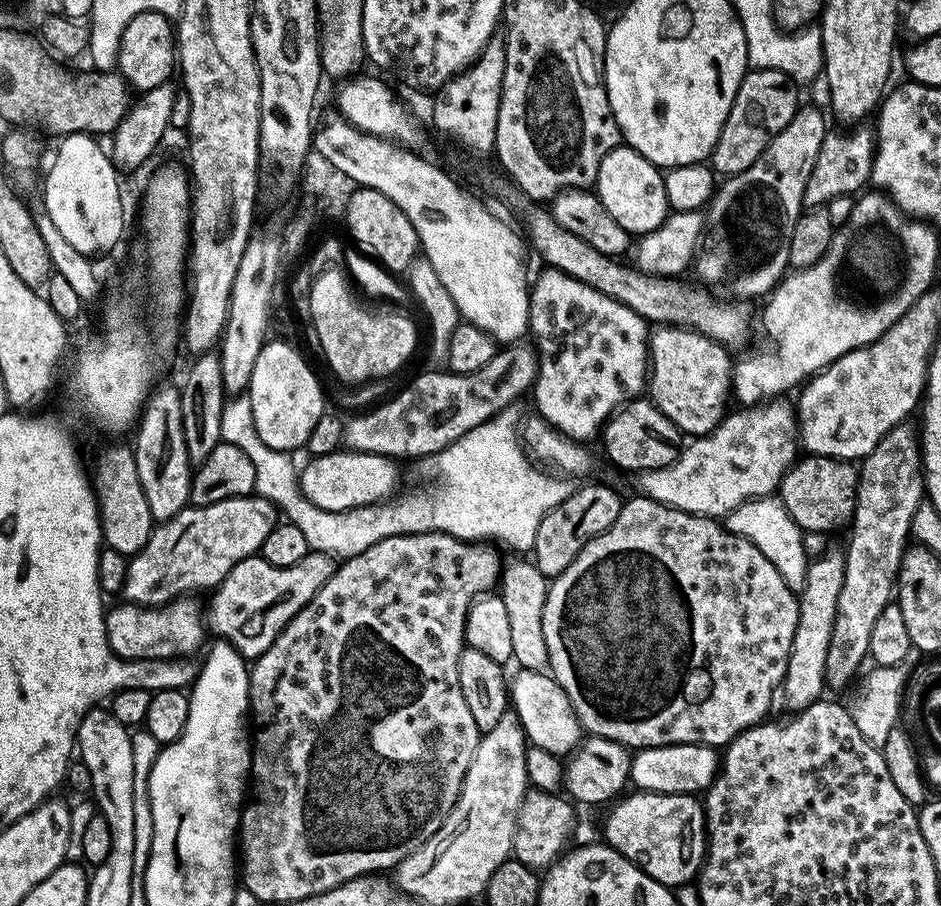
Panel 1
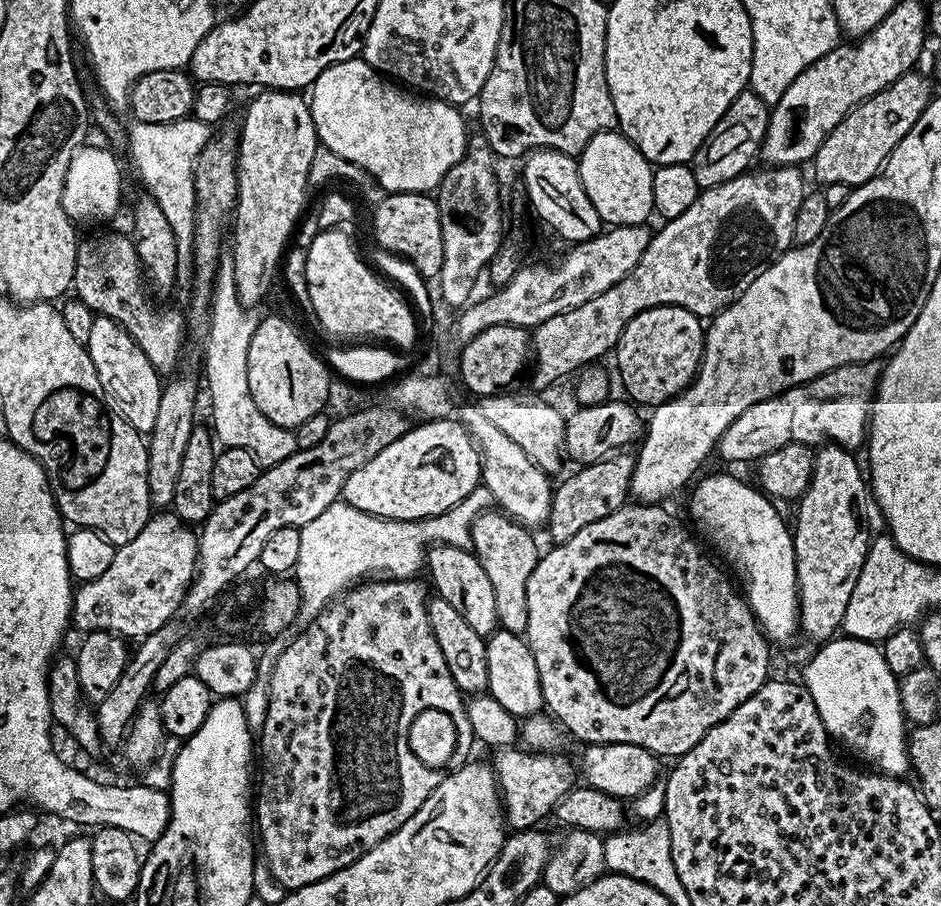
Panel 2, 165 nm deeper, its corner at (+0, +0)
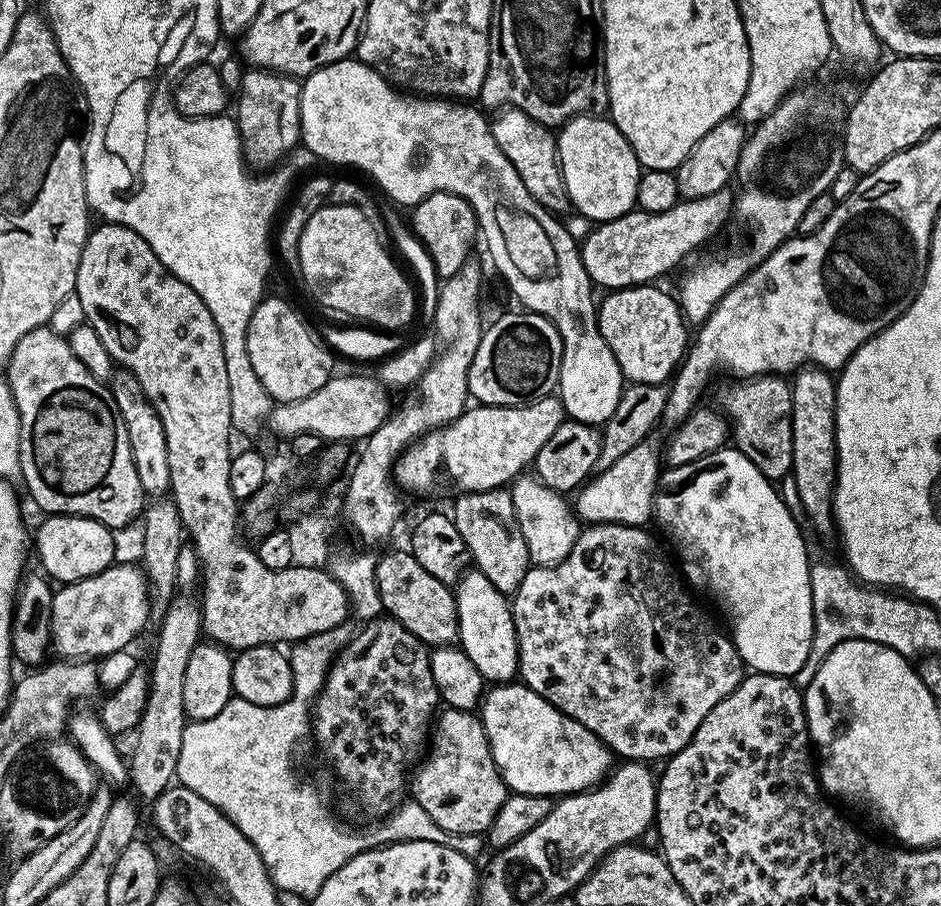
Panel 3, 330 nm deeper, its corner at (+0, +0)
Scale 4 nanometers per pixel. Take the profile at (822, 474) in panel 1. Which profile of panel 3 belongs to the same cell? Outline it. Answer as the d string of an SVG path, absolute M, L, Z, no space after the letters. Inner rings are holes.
M773 374L770 376L754 376L741 379L733 388L728 388L720 396L719 407L726 413L726 419L730 425L730 440L736 449L758 470L767 480L780 482L792 470L792 459L794 458L794 442L792 441L792 431L790 422L792 421L792 385L783 375Z

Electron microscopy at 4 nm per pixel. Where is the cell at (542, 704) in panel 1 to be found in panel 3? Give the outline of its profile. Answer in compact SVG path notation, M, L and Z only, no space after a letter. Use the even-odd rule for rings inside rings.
M475 570L465 571L464 575L456 581L454 585L454 595L456 597L456 613L458 614L458 637L459 647L478 666L478 674L484 676L488 682L508 682L517 675L520 655L518 654L518 642L516 641L516 631L512 621L512 605L509 597L505 593L498 591L494 582L486 578L486 574Z

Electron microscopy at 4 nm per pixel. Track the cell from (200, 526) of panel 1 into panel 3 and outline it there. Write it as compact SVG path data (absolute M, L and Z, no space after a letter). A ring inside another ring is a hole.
M113 562L109 568L102 570L98 574L94 574L90 578L82 578L73 584L66 584L57 587L52 594L52 648L55 655L60 658L69 660L90 660L95 661L96 656L112 656L115 652L120 652L150 621L150 601L148 598L148 581L144 575L143 567L132 564L120 564L121 562Z

